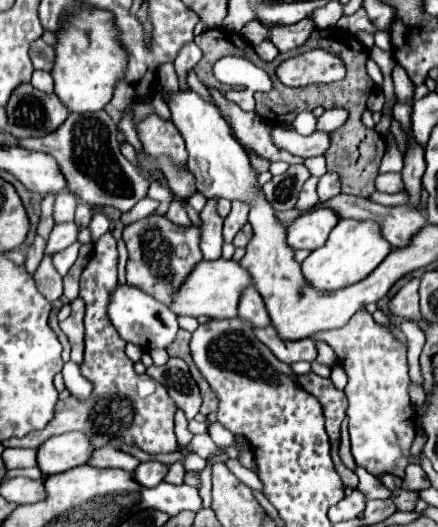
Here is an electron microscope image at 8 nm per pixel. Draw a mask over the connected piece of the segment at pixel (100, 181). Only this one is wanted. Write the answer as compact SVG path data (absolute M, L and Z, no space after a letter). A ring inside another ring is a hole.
M98 110L94 114L72 112L68 120L56 132L44 138L20 140L22 148L50 154L58 162L60 170L66 176L68 190L74 192L81 200L81 205L78 205L74 217L79 231L78 222L86 222L86 227L88 227L92 220L91 206L96 206L96 204L114 206L120 212L128 212L138 200L144 198L144 176L128 158L122 156L116 136L118 132L110 114L106 114L104 110Z

